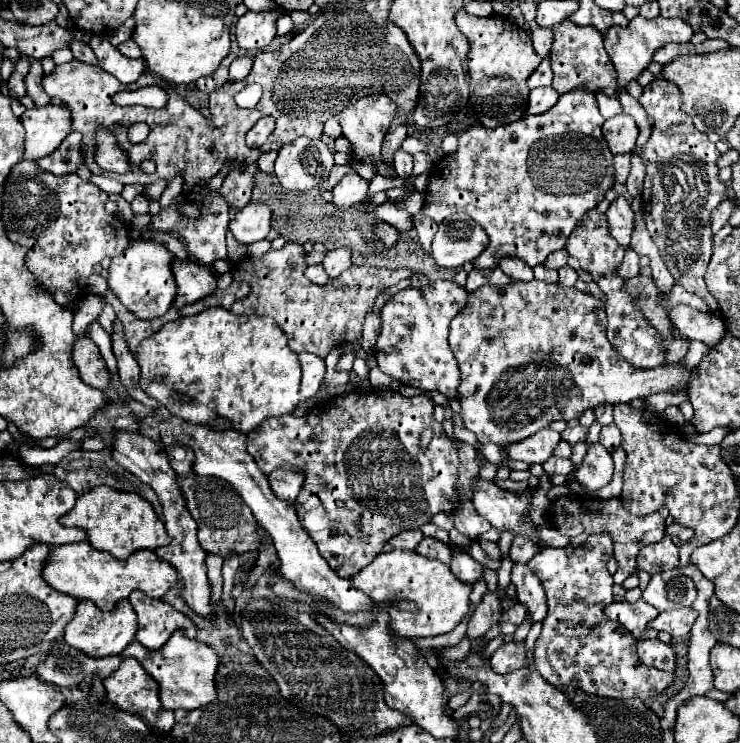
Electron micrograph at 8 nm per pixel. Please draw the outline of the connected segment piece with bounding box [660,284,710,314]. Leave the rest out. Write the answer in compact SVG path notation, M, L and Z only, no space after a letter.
M678 284L672 288L672 292L666 296L666 298L660 298L660 304L664 308L664 312L668 314L672 308L676 308L678 304L688 304L692 308L697 308L701 312L710 312L707 304L704 304L702 298L694 296L694 294L688 294L684 288L680 288Z

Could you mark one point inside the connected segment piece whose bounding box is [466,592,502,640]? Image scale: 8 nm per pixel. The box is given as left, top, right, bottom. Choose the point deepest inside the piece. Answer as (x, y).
(488, 613)

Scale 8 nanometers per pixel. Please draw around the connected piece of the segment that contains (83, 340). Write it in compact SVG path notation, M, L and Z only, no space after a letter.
M78 336L72 348L72 360L80 372L80 378L98 390L106 390L110 384L110 370L98 350L98 346L88 336Z

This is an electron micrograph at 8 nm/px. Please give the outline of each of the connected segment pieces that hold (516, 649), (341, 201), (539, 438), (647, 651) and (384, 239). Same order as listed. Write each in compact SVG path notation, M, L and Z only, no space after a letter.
M508 640L506 644L502 644L490 658L490 666L494 672L498 674L506 674L512 672L516 668L524 668L526 666L526 648L524 644L514 644L512 640Z
M356 172L344 174L344 178L334 186L334 206L338 208L352 208L362 202L368 192L368 180L358 176Z
M542 428L540 432L532 434L528 440L520 440L516 444L508 444L508 456L514 460L522 460L528 464L544 464L552 452L556 450L560 442L560 434L550 430L550 428Z
M640 640L636 644L638 648L638 656L646 666L658 668L658 670L668 670L674 672L676 670L676 656L672 646L660 642L660 640Z
M376 222L374 224L374 236L376 236L376 240L380 240L386 248L392 248L396 242L398 242L398 230L394 228L394 226L390 226L388 222Z

